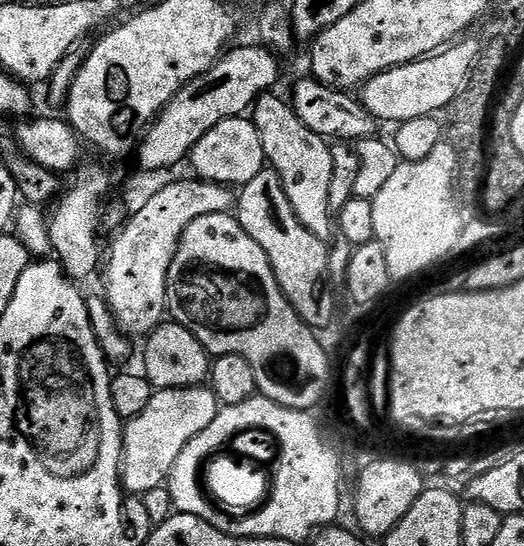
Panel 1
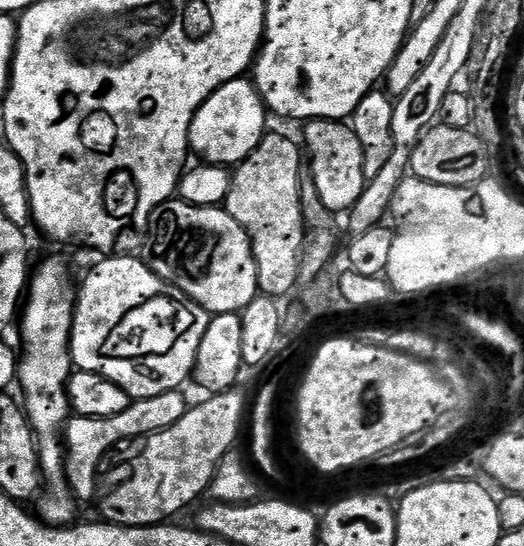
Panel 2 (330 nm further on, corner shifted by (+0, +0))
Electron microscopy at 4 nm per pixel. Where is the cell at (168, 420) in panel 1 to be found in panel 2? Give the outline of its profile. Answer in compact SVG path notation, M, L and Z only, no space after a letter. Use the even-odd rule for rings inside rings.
M177 390L166 394L154 394L154 398L133 400L129 408L122 410L122 414L114 414L110 418L73 415L62 436L66 441L66 479L77 501L97 499L96 475L100 472L100 463L119 440L128 440L131 436L147 438L174 426L174 422L178 422L178 418L182 418L182 414L186 414L190 407L190 400L187 400L184 394L183 391Z

